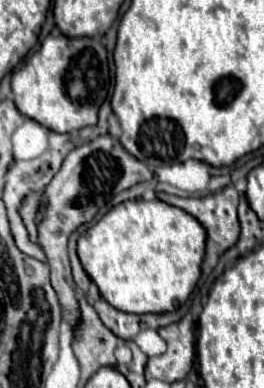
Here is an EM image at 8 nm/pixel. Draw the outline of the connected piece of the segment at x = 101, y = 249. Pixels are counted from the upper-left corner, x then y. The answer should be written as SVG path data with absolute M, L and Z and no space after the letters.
M159 198L149 202L125 200L113 206L95 226L81 234L77 254L89 278L97 284L101 298L105 298L113 308L133 314L173 312L189 298L197 280L201 278L201 258L205 258L205 230L201 230L201 222L197 222L197 218L185 214L185 210L177 210L175 206L161 202Z

